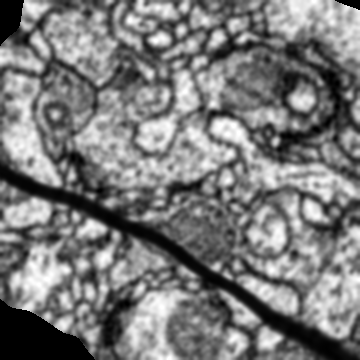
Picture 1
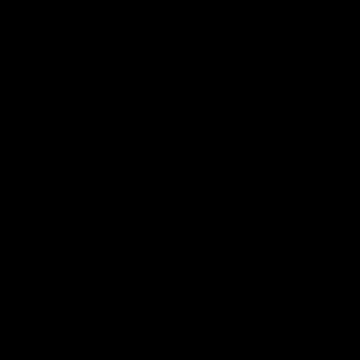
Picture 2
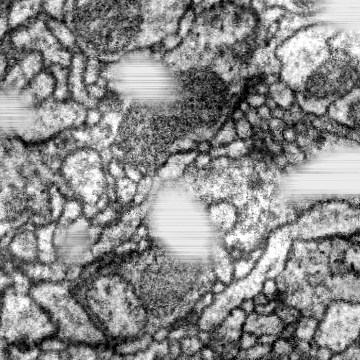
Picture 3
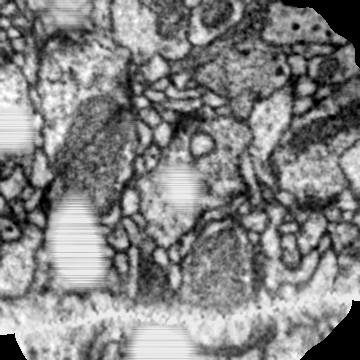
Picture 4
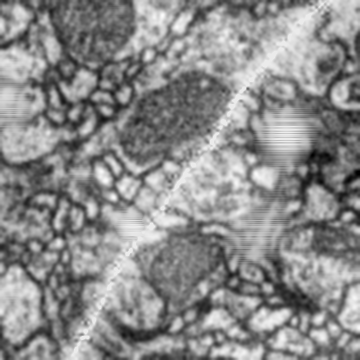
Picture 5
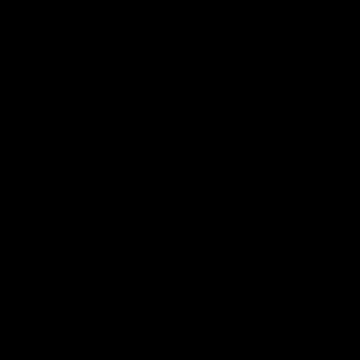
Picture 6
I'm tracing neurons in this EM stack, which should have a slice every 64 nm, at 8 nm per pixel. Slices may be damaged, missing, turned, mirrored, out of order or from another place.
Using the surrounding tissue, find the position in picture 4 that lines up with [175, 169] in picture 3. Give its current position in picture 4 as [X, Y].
[137, 195]

